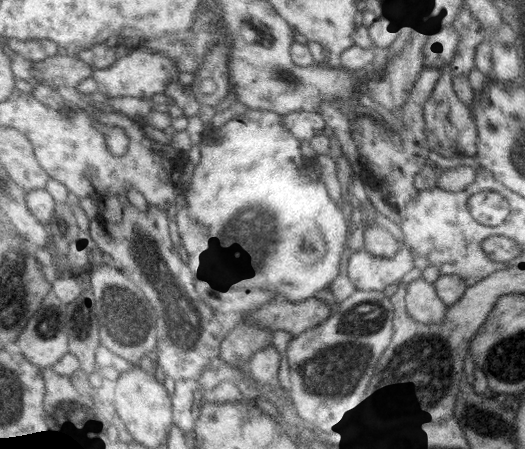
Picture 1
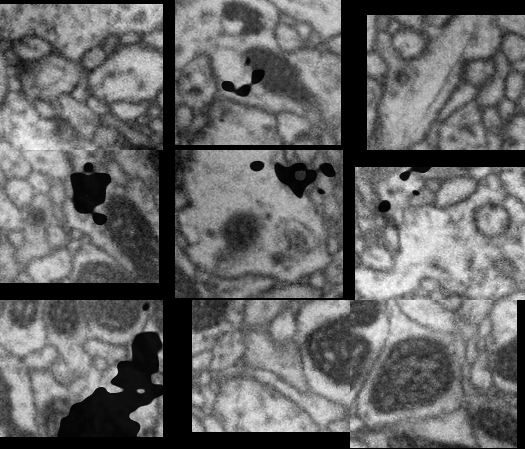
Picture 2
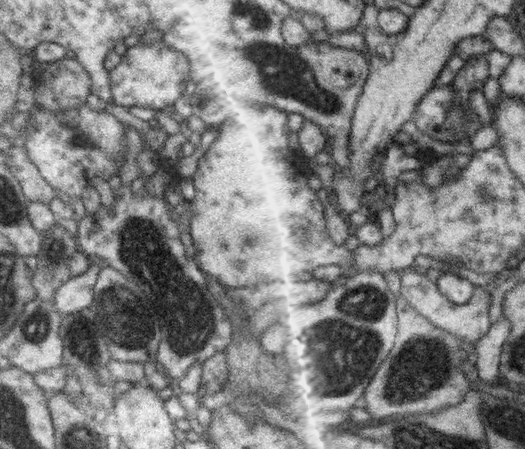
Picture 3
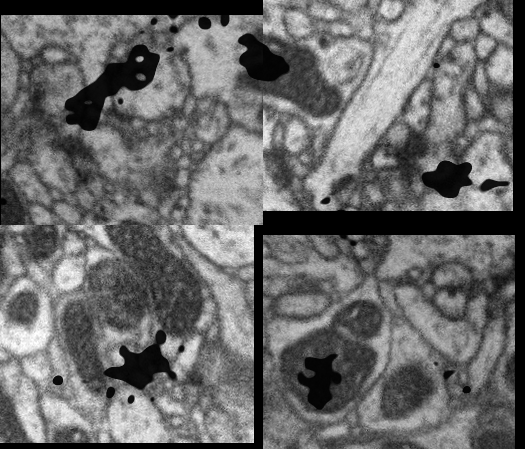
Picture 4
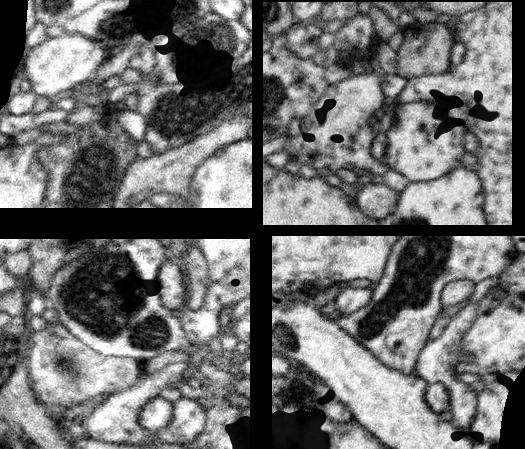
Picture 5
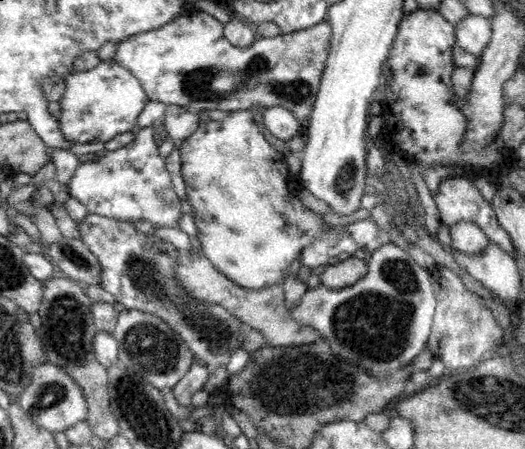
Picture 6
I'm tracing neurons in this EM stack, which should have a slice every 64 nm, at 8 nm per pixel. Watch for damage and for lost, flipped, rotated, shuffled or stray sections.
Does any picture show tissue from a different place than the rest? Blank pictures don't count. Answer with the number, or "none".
none

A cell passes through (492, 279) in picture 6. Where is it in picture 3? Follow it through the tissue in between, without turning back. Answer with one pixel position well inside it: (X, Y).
(471, 321)

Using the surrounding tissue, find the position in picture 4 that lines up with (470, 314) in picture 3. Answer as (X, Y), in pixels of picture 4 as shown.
(463, 329)

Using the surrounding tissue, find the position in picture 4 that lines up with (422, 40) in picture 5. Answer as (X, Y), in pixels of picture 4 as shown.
(48, 93)

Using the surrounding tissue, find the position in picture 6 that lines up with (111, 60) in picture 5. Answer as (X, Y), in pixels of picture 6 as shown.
(187, 420)

